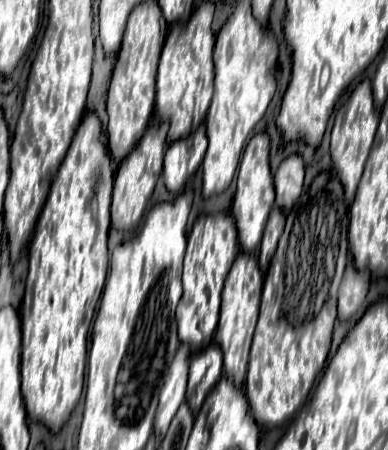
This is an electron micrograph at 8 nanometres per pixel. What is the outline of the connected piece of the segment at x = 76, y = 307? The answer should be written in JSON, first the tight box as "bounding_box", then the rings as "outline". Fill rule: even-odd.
{"bounding_box":[20,112,114,430],"outline":[[[86,112],[86,116],[82,118],[82,124],[78,126],[78,132],[74,134],[74,140],[68,148],[68,154],[66,154],[66,160],[62,162],[62,168],[58,170],[58,176],[54,178],[52,186],[50,186],[50,192],[48,192],[48,198],[46,198],[46,204],[44,204],[44,212],[48,214],[42,214],[40,212],[40,218],[36,222],[36,228],[34,228],[34,234],[32,234],[32,240],[30,240],[30,246],[28,246],[28,276],[26,276],[26,290],[24,290],[24,300],[22,300],[22,306],[20,306],[20,320],[22,320],[22,398],[24,398],[24,404],[26,404],[26,410],[28,410],[28,416],[32,420],[40,420],[42,424],[46,424],[50,430],[58,430],[62,422],[66,422],[68,414],[74,410],[78,398],[80,398],[80,392],[82,392],[82,382],[84,382],[84,366],[86,366],[86,340],[88,340],[88,332],[90,332],[90,324],[92,324],[92,318],[94,318],[94,308],[96,308],[96,302],[100,300],[102,294],[102,288],[104,288],[104,280],[106,280],[106,272],[108,272],[108,234],[110,229],[110,206],[113,190],[113,177],[114,168],[112,168],[112,160],[108,156],[108,150],[102,142],[102,124],[98,120],[98,116],[94,112]],[[94,188],[100,188],[97,193],[98,201],[98,213],[97,218],[92,216],[90,212],[90,200],[94,196]]]}

